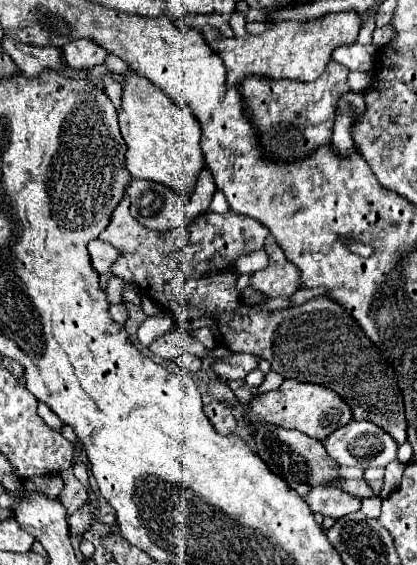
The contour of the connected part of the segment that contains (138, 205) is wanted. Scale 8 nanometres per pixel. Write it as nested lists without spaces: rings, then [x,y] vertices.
[[[204,169],[198,177],[198,183],[196,183],[196,189],[192,195],[188,197],[182,197],[178,195],[176,191],[172,189],[166,189],[164,185],[160,183],[150,183],[150,181],[132,181],[130,187],[128,187],[128,195],[130,195],[130,213],[132,217],[142,223],[144,227],[148,229],[154,229],[154,231],[168,231],[168,229],[184,229],[188,227],[198,215],[202,215],[210,201],[212,201],[212,195],[216,191],[216,185],[214,185],[214,179],[210,175],[208,169]]]

